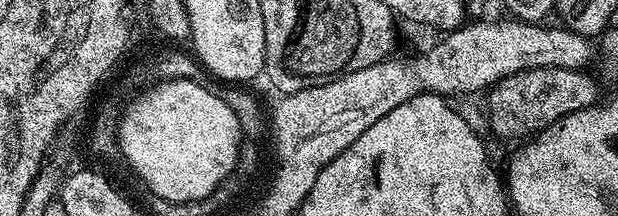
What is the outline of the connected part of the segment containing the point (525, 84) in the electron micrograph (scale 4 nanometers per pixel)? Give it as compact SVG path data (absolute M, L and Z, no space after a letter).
M534 68L506 76L487 91L488 129L500 138L520 138L539 132L552 122L597 105L600 90L584 70Z

